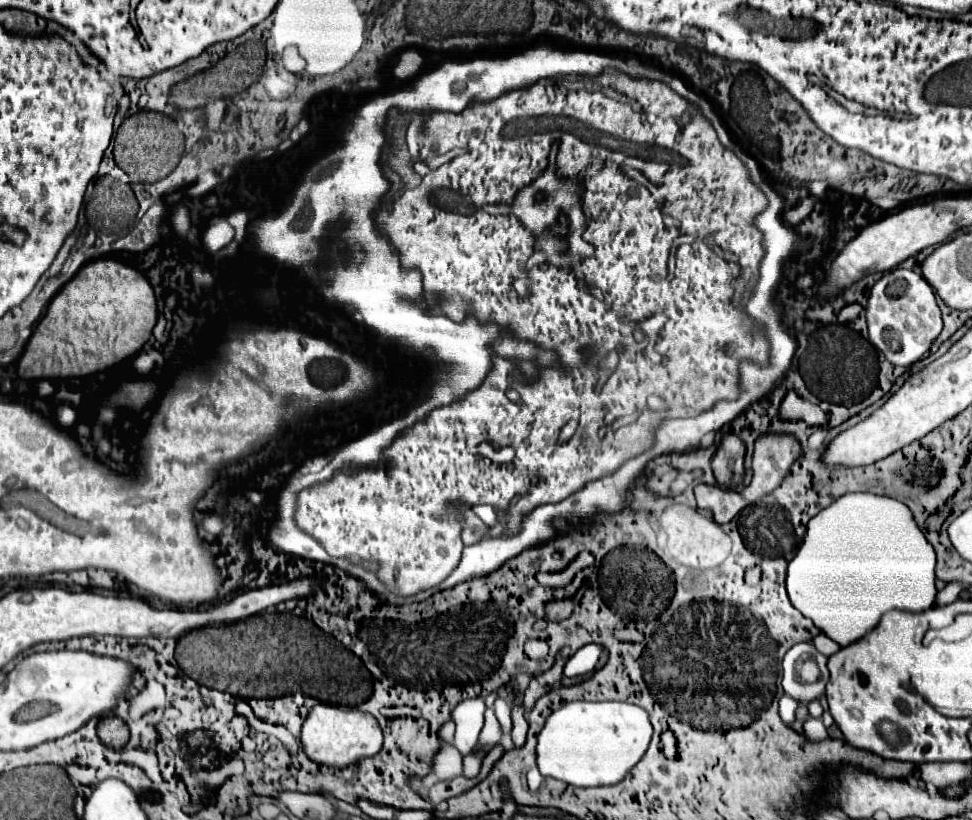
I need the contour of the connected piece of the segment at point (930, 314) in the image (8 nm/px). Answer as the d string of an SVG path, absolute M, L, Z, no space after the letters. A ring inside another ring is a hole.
M908 269L888 271L880 281L876 281L866 305L866 323L870 341L890 363L902 367L910 367L928 355L932 341L942 331L942 317L932 287L922 275Z

